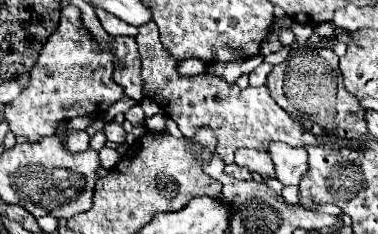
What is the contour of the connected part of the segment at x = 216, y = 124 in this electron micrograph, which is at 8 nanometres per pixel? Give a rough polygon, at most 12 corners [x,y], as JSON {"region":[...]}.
{"region":[[151,19],[135,35],[143,95],[217,153],[319,145],[269,95],[175,71]]}

